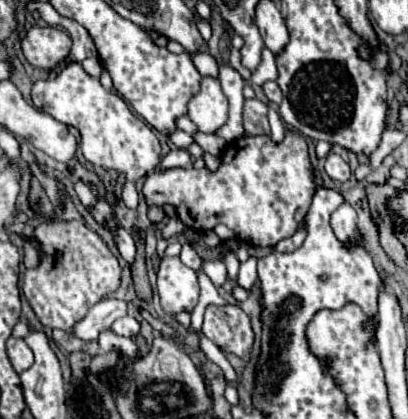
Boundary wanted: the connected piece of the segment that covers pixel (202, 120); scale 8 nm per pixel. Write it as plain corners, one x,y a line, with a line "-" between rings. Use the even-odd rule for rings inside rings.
202,78
200,92
190,100
188,118
198,126
200,132
214,134
228,120
228,100
216,78

